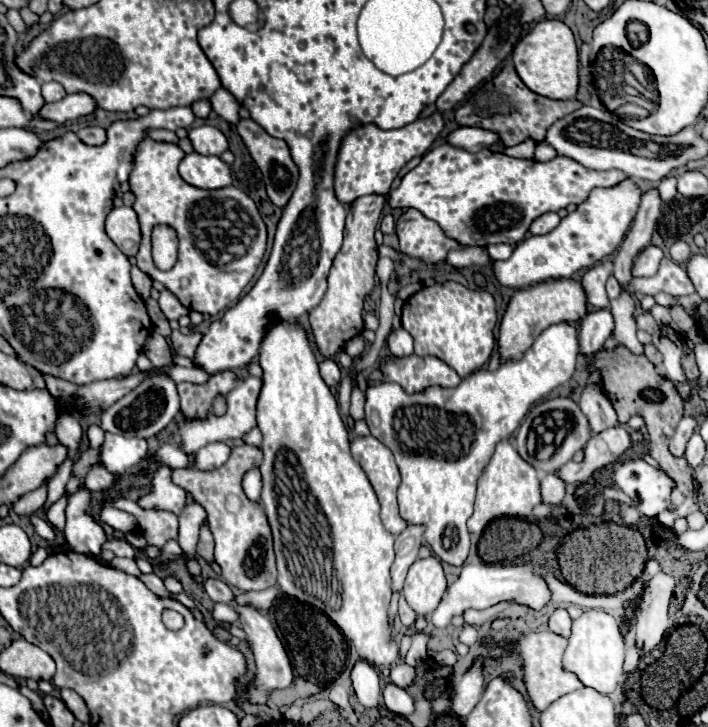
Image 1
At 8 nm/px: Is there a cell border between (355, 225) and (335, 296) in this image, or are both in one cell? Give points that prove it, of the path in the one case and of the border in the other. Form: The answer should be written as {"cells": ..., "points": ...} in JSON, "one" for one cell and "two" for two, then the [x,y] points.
{"cells":"one","points":[[348,294]]}

